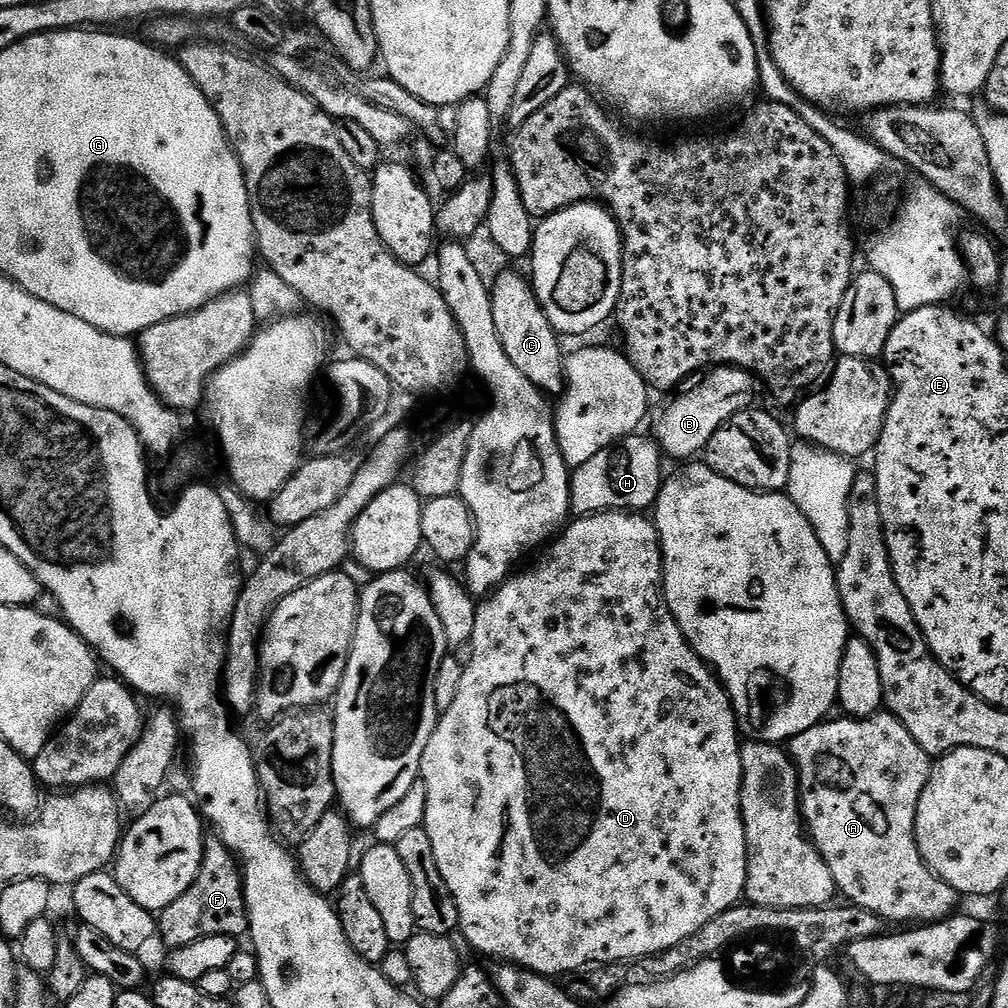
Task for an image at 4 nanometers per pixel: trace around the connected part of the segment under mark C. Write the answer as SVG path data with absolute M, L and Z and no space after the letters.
M504 272L491 285L494 326L498 326L498 338L506 358L534 382L534 386L545 394L563 393L566 387L566 352L560 349L561 337L552 329L546 318L531 283L516 272Z

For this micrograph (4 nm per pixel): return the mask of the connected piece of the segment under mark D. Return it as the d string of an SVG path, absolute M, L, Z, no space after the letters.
M595 512L593 516L582 516L573 519L547 545L544 557L537 568L529 572L513 574L491 593L477 607L470 649L472 661L463 665L464 673L451 704L443 709L436 721L436 729L430 734L430 742L426 742L426 750L420 763L419 783L426 790L426 814L422 827L430 838L430 846L434 852L434 862L444 884L444 892L453 906L458 910L458 932L468 939L468 944L476 952L484 956L493 956L496 962L507 962L517 968L525 968L537 976L560 978L565 974L579 972L589 964L619 964L621 962L639 962L645 956L657 956L660 952L670 950L670 946L678 946L678 942L686 942L690 934L702 930L710 918L718 918L727 908L734 908L741 903L746 886L748 873L748 847L746 846L746 830L740 817L740 786L742 784L742 768L740 762L741 737L736 727L736 713L728 701L728 693L723 684L714 675L711 668L701 660L698 653L688 645L678 622L672 616L668 603L664 600L664 555L660 552L660 535L655 523L647 520L647 515L635 512Z

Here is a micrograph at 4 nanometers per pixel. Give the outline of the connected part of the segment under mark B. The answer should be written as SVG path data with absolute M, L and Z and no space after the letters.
M716 366L707 376L708 381L705 384L698 385L693 392L681 391L681 396L677 400L672 400L665 406L654 433L654 439L665 457L673 456L676 460L684 460L680 462L688 462L699 457L710 438L726 421L734 418L734 414L757 403L758 381L752 373L745 372L742 368Z

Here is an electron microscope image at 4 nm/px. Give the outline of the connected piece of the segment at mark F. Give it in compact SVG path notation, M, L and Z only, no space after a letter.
M208 838L204 841L204 856L200 862L194 882L182 898L170 902L164 911L158 916L158 940L159 943L168 944L169 949L181 948L190 942L198 942L202 938L211 936L230 936L233 938L243 937L248 931L248 911L244 906L244 883L242 872L238 862L225 844L215 838Z

